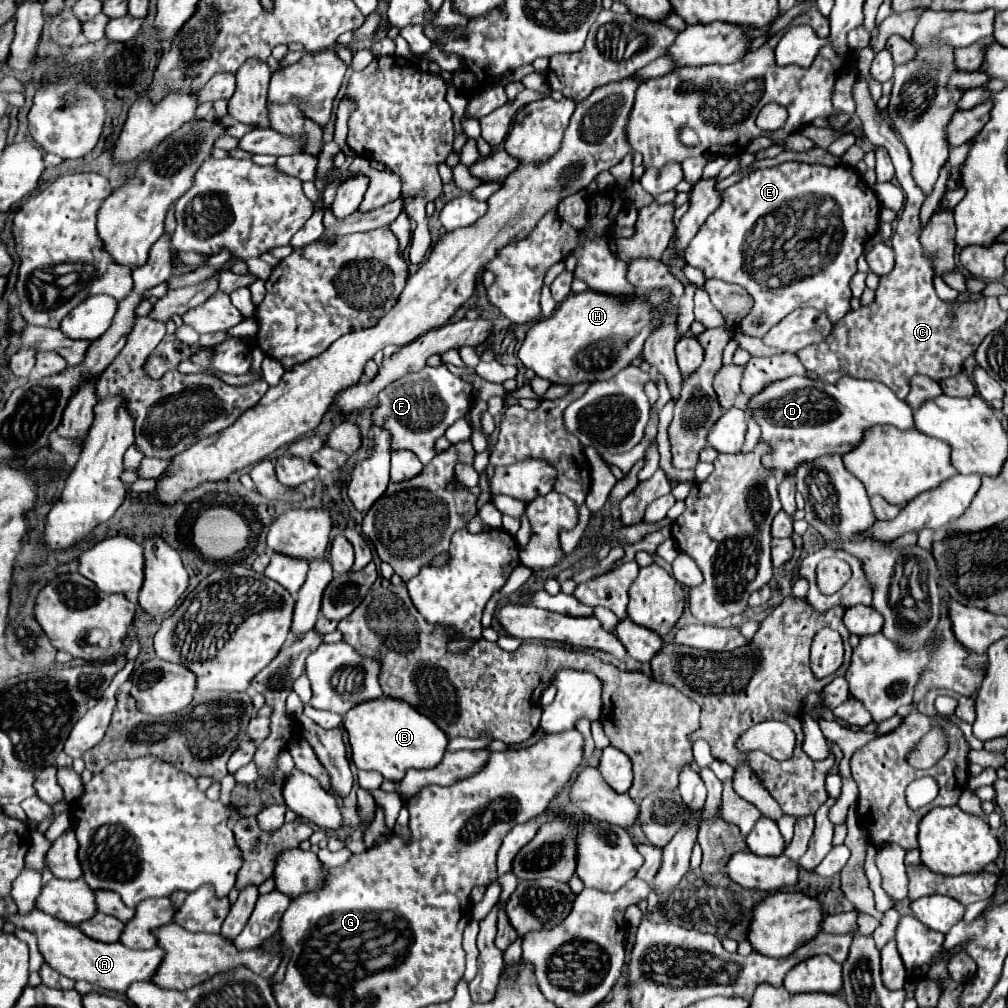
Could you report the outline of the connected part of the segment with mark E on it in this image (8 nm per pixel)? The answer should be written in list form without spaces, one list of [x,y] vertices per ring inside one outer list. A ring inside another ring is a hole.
[[[784,162],[780,166],[774,166],[774,168],[768,168],[768,170],[756,170],[752,172],[750,176],[746,176],[744,180],[740,180],[738,184],[730,186],[728,190],[724,190],[724,204],[720,204],[720,208],[716,212],[712,212],[708,216],[708,220],[700,226],[698,234],[690,240],[688,248],[684,250],[684,258],[690,266],[694,268],[700,268],[704,272],[706,278],[720,278],[728,284],[738,284],[742,286],[754,300],[754,306],[750,310],[750,320],[748,316],[744,316],[736,330],[746,334],[746,336],[756,336],[756,338],[764,338],[766,332],[776,326],[780,320],[784,320],[790,312],[798,310],[798,308],[814,308],[814,310],[820,310],[820,312],[826,312],[826,316],[832,320],[832,322],[838,322],[848,310],[850,310],[850,298],[852,298],[852,292],[850,292],[850,278],[856,274],[856,260],[858,256],[862,254],[862,248],[866,244],[866,240],[870,240],[878,228],[878,212],[880,212],[880,202],[876,198],[876,194],[866,186],[866,182],[862,180],[862,176],[850,168],[850,166],[834,166],[834,168],[828,168],[828,166],[818,166],[818,164],[800,164],[800,162]],[[752,318],[762,318],[762,326],[752,326]]]

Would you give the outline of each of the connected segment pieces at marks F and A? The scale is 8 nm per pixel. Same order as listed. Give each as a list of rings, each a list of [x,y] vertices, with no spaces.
[[[446,364],[436,368],[424,366],[418,372],[404,374],[396,382],[390,382],[378,394],[378,406],[372,410],[372,426],[388,428],[390,450],[410,450],[422,464],[428,464],[436,456],[436,440],[452,426],[456,420],[464,418],[472,408],[474,386],[456,374],[452,374]]]
[[[38,908],[30,910],[28,914],[18,912],[18,914],[6,916],[4,920],[12,922],[16,928],[24,928],[32,932],[38,938],[38,950],[44,956],[44,962],[56,972],[60,972],[62,976],[72,980],[86,980],[102,990],[112,990],[116,994],[124,994],[132,982],[148,982],[154,976],[164,956],[164,950],[160,948],[130,950],[130,948],[124,948],[120,942],[114,942],[114,944],[96,942],[84,936],[78,926],[66,924],[50,914],[44,914]]]

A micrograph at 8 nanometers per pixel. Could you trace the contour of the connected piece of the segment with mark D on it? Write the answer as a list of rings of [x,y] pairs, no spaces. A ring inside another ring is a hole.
[[[790,376],[766,384],[758,394],[750,396],[750,416],[760,426],[760,442],[770,446],[770,452],[762,456],[762,464],[768,472],[782,472],[790,476],[800,464],[814,462],[826,454],[846,454],[858,440],[862,440],[864,428],[876,424],[890,424],[900,430],[912,428],[912,408],[898,400],[884,384],[856,380],[850,376],[840,378],[836,384],[812,380],[808,376]]]

